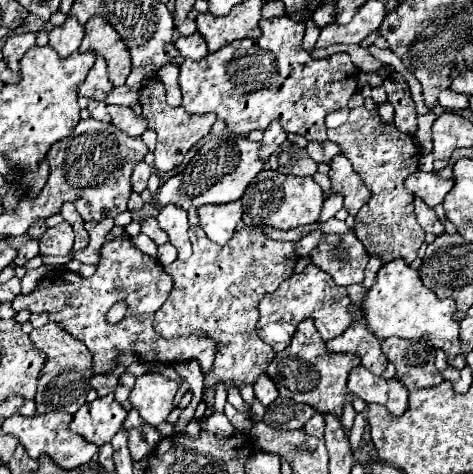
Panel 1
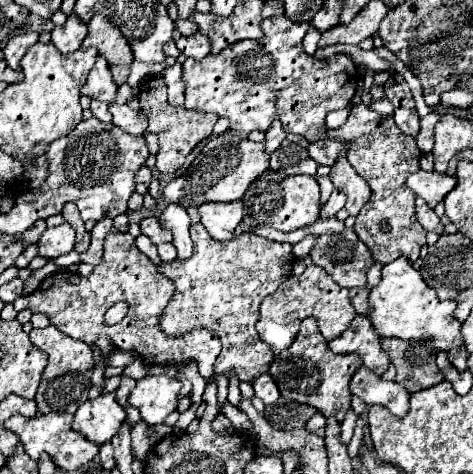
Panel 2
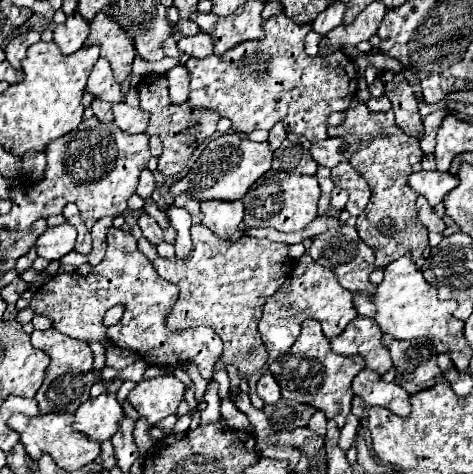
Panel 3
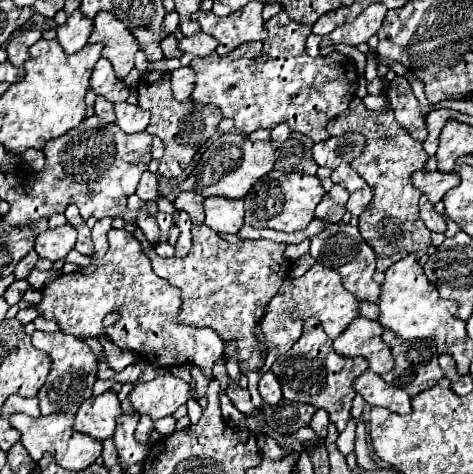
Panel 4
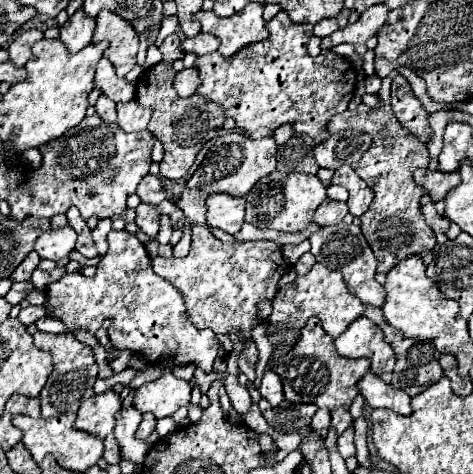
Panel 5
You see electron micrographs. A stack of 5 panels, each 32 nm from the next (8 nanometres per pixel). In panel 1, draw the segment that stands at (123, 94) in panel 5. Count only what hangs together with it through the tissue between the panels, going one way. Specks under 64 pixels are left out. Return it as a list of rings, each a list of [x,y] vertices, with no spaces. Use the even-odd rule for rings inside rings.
[[[98,56],[94,68],[88,72],[88,78],[80,86],[78,94],[86,96],[86,98],[92,98],[92,100],[106,100],[112,90],[114,90],[114,86],[112,86],[112,82],[108,78],[106,60],[102,56]]]

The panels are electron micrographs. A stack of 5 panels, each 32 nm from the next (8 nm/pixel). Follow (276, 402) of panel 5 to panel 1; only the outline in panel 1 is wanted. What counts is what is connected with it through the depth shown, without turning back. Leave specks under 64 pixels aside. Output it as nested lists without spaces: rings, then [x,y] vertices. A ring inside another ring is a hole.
[[[262,374],[262,376],[256,380],[256,384],[254,384],[254,394],[256,394],[256,398],[258,398],[264,406],[272,404],[272,402],[278,398],[278,390],[276,390],[276,386],[274,386],[274,382],[270,380],[268,374]]]

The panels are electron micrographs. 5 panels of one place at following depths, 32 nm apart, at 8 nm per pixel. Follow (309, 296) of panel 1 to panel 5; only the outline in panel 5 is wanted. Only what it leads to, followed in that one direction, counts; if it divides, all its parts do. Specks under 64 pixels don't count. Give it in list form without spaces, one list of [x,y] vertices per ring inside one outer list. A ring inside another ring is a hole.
[[[316,264],[308,274],[298,276],[294,284],[288,284],[278,292],[274,300],[274,312],[266,320],[267,337],[273,346],[281,341],[291,346],[299,339],[306,320],[310,316],[318,316],[328,336],[338,338],[362,314],[364,314],[364,306],[360,304],[360,300],[356,300],[354,294],[348,292],[342,274],[338,270],[330,270],[322,264]],[[283,324],[286,326],[285,329],[282,327]]]

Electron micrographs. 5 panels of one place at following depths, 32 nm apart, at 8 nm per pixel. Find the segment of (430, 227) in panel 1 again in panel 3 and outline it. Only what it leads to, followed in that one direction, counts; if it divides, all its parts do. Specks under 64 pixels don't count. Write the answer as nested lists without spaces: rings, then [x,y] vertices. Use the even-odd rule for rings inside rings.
[[[420,196],[416,204],[418,204],[418,218],[420,218],[420,222],[426,224],[426,228],[428,228],[430,232],[444,232],[446,224],[444,224],[442,218],[434,212],[434,208],[426,202],[426,198]]]

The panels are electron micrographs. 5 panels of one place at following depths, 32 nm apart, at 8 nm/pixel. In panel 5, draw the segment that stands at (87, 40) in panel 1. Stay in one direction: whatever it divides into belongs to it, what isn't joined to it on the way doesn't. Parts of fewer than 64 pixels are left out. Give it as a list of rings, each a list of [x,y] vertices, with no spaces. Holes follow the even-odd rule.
[[[102,10],[96,18],[96,32],[92,42],[108,40],[110,48],[104,52],[104,58],[108,58],[118,76],[126,76],[136,66],[136,52],[138,52],[138,32],[130,22],[114,14],[112,10]]]

